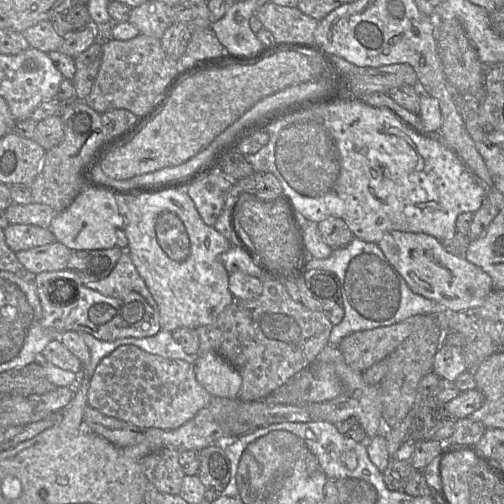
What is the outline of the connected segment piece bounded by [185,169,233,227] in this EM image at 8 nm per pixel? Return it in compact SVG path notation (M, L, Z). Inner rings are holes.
M219 169L185 189L206 225L214 227L232 184L233 181Z

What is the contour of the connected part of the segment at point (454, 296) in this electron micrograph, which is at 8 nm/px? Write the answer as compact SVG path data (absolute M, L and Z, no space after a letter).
M393 230L386 232L377 245L414 293L451 311L477 307L494 290L489 274L464 257L447 252L441 241L428 234Z

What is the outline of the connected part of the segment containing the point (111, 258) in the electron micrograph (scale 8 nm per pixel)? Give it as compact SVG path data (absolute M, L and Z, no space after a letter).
M118 247L105 250L72 251L67 269L87 280L99 281L111 273L122 252Z

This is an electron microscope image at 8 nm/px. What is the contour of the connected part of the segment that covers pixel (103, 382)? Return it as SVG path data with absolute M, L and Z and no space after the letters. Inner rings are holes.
M123 345L104 357L90 378L87 405L139 428L171 430L191 420L212 400L196 379L194 366L183 360L147 353Z

